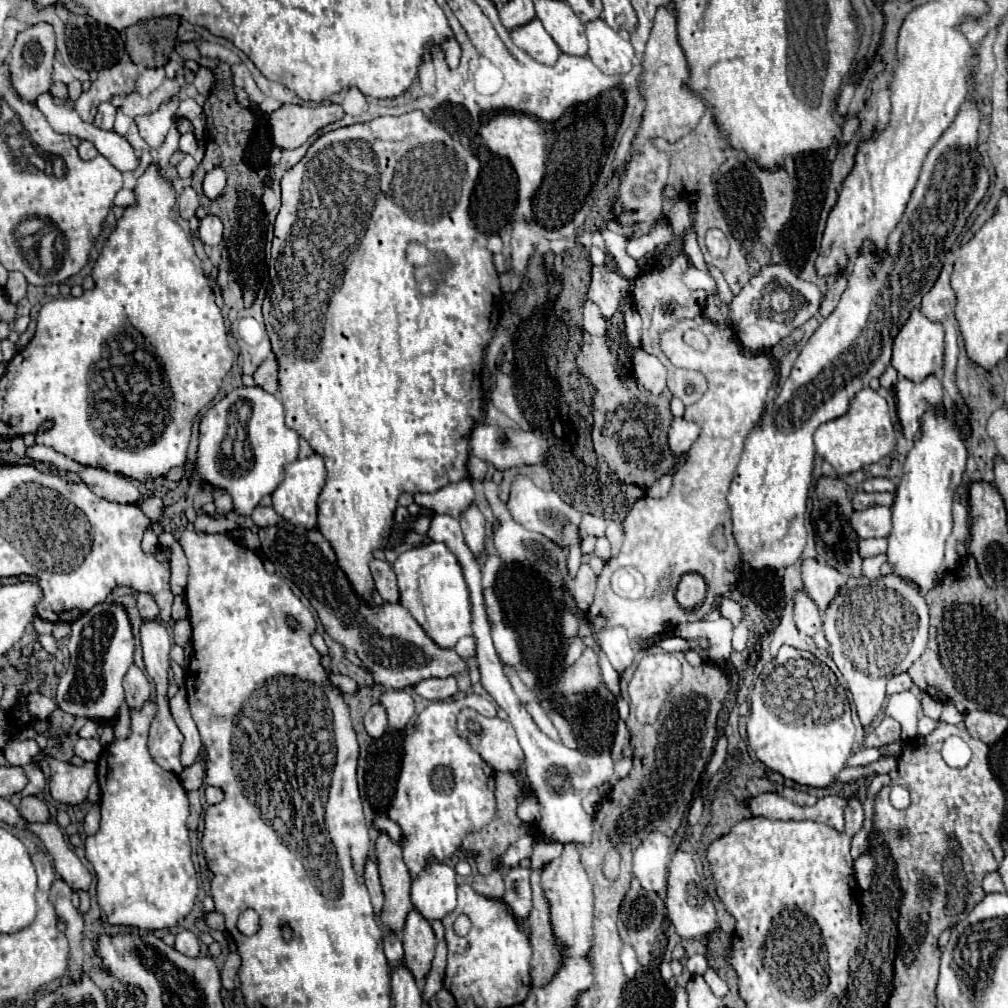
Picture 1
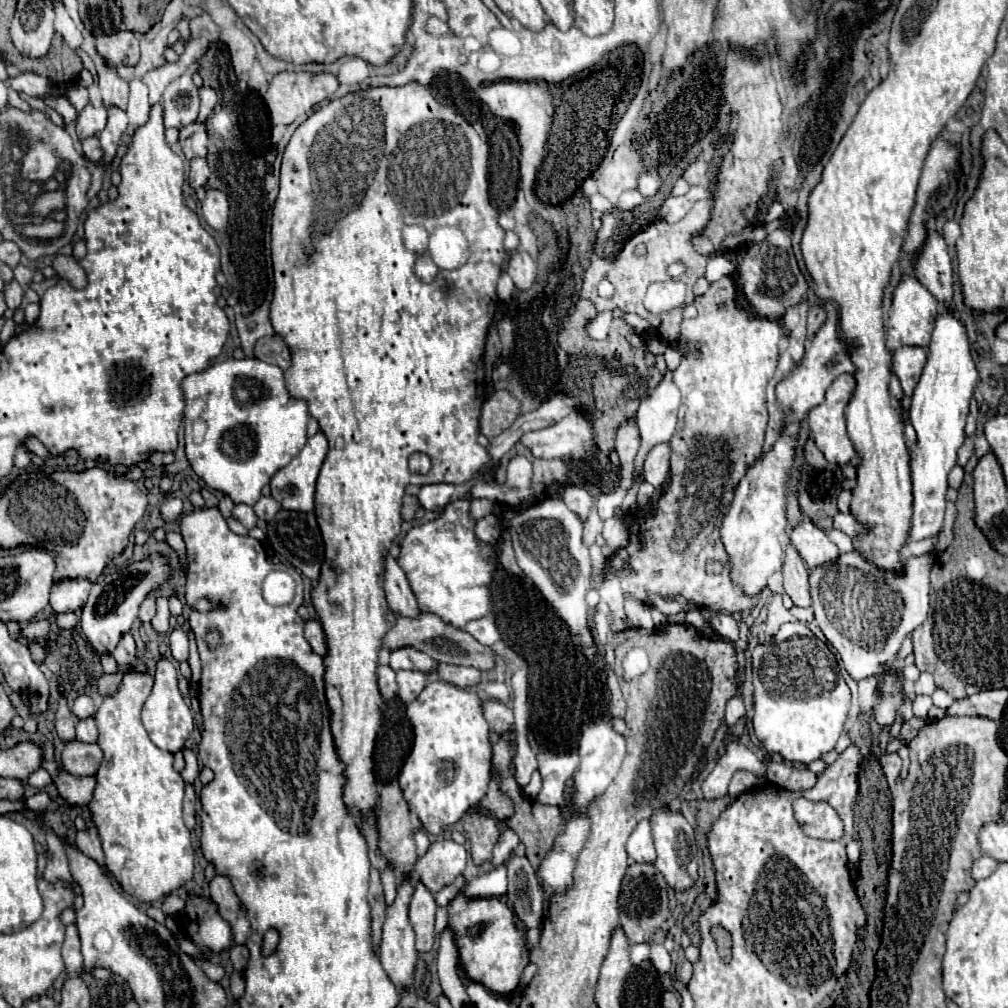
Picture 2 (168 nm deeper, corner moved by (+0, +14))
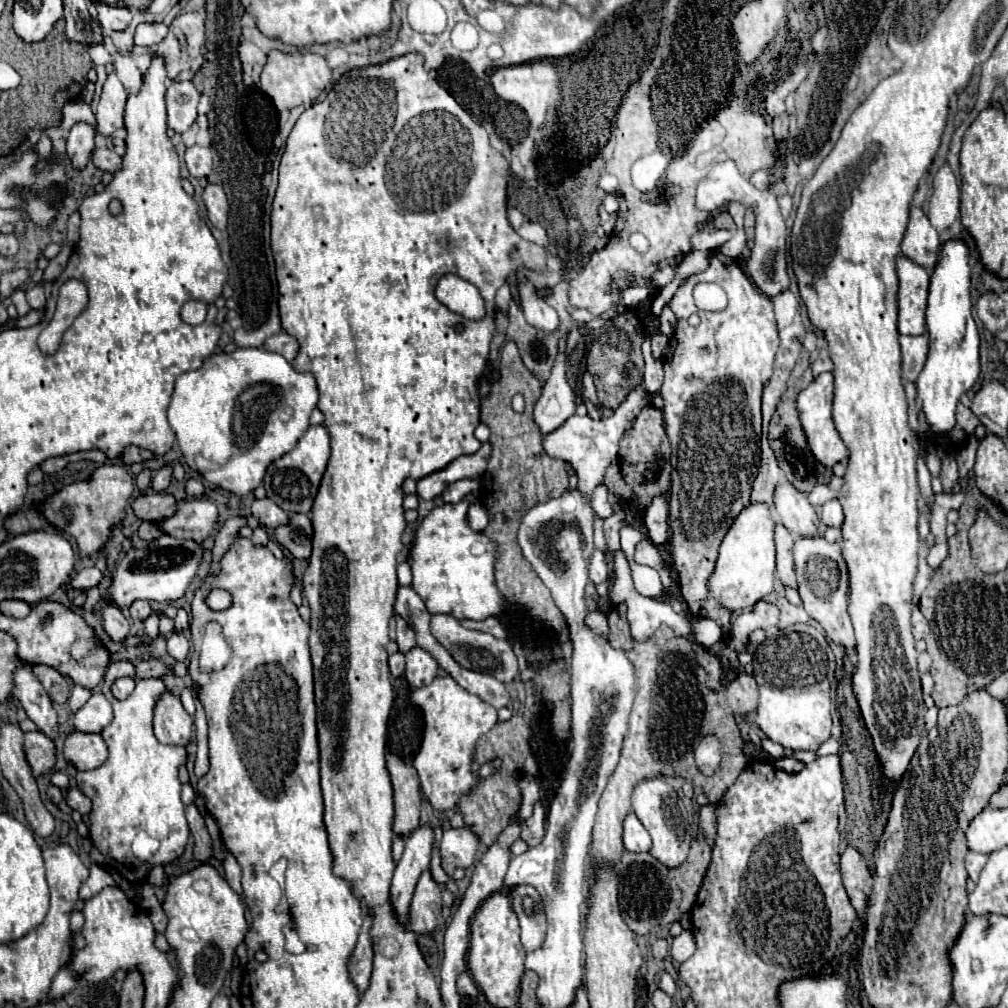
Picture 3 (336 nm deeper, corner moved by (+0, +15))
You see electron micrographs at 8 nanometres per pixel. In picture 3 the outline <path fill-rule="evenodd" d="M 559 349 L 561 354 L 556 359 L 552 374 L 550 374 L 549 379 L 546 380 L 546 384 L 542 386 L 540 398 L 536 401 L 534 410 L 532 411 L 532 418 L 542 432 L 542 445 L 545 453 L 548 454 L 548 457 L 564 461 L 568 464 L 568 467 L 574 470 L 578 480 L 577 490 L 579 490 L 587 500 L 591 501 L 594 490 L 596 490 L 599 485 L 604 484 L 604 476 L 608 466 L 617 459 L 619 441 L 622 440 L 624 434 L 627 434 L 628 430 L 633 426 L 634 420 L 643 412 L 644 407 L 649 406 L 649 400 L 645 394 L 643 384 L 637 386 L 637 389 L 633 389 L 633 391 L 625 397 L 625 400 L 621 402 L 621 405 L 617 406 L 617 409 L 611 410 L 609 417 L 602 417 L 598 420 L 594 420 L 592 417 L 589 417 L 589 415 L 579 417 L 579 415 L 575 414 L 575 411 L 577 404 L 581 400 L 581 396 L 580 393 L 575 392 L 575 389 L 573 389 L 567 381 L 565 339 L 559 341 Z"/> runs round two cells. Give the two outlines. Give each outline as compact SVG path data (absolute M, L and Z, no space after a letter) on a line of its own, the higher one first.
M565 339L559 341L561 354L557 357L552 374L542 386L540 398L534 405L532 418L540 428L542 436L558 429L566 419L575 414L581 400L580 393L567 381L567 356L565 356Z
M644 384L637 386L617 409L611 410L609 417L594 420L589 415L571 415L558 429L542 436L543 449L548 457L564 461L576 473L578 480L577 490L587 500L592 500L592 494L599 485L604 484L605 473L608 466L617 459L619 441L633 426L634 420L643 412L644 407L649 406L649 400L645 394Z

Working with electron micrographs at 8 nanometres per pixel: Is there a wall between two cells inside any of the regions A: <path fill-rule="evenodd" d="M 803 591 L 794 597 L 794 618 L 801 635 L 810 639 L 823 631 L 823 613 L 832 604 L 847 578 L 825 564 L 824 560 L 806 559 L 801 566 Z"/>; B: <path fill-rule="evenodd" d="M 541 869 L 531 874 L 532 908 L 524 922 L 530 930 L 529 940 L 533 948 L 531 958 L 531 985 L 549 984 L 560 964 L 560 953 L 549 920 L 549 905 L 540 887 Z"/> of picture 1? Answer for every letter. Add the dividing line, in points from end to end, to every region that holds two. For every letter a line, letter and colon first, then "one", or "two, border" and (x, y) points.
A: two, border (804, 590), (814, 602), (822, 613)
B: one

